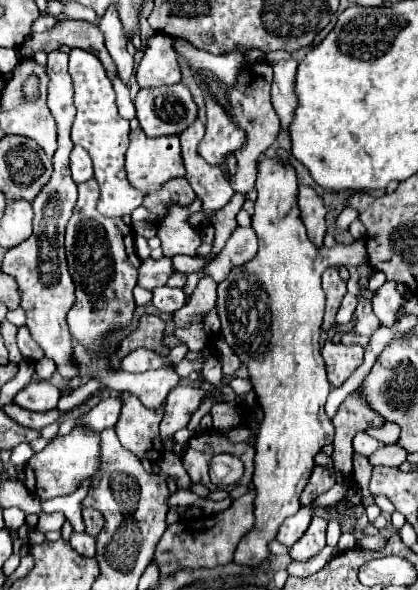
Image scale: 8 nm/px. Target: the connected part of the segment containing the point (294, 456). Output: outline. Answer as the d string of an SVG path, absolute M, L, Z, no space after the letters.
M265 158L259 162L257 174L257 200L255 214L251 218L253 230L259 238L259 250L255 258L243 266L231 268L227 278L217 284L217 316L221 320L223 340L237 352L243 366L249 370L249 382L257 394L257 402L263 410L263 420L257 434L257 454L255 454L255 474L253 484L257 490L255 496L255 528L241 538L235 550L233 562L243 566L257 566L269 558L267 544L275 538L279 526L285 518L293 516L299 506L299 496L313 472L313 458L325 446L333 444L335 428L325 416L325 400L329 396L329 382L325 376L325 362L321 358L321 322L325 312L325 292L321 288L321 274L333 264L363 264L367 262L367 252L363 242L353 242L347 246L335 246L329 252L317 252L305 234L305 226L299 218L297 208L297 176L295 168L281 164L277 160Z

